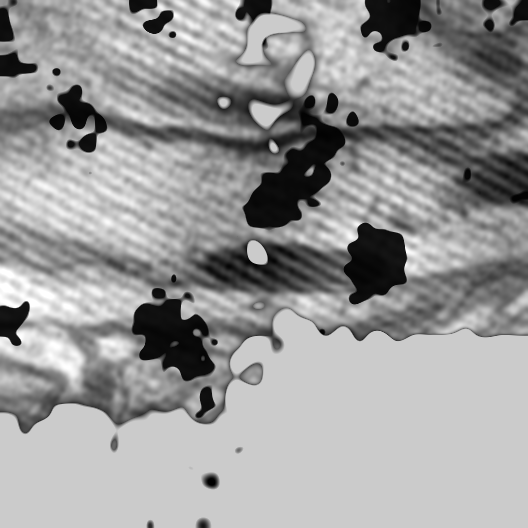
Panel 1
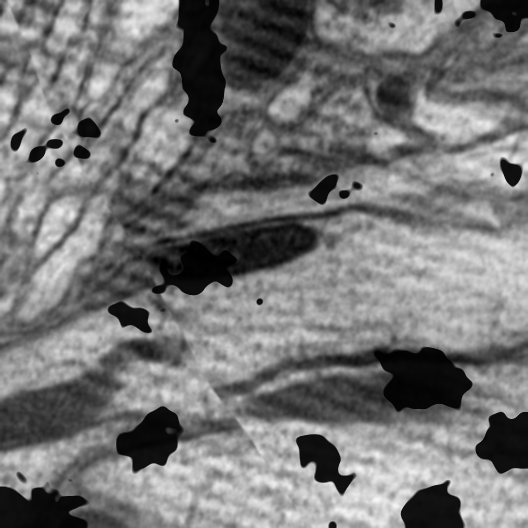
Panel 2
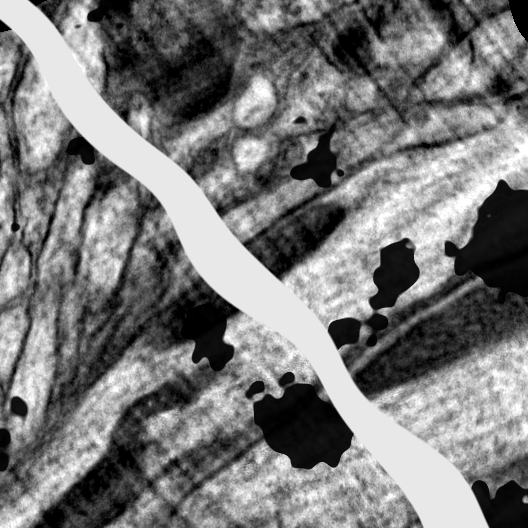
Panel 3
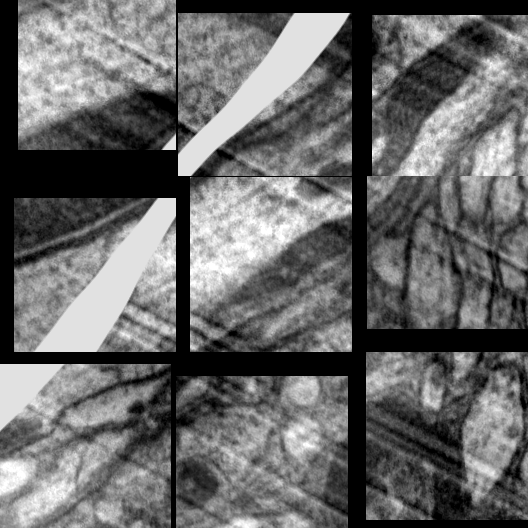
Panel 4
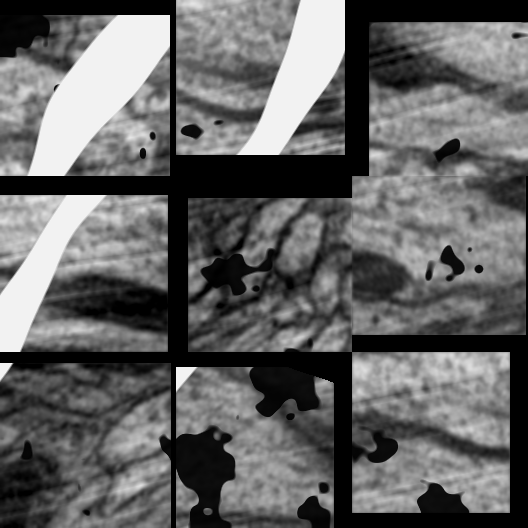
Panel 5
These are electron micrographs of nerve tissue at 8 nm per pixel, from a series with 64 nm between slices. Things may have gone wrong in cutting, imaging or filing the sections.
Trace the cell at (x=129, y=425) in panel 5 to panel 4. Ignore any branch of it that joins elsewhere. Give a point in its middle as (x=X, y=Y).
(x=433, y=286)

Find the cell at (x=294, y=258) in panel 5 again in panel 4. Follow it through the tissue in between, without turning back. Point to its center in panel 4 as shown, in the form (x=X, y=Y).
(x=506, y=194)

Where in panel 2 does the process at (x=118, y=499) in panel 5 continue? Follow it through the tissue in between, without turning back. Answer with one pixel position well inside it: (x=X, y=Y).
(x=149, y=86)

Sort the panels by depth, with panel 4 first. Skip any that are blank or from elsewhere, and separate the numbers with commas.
4, 3, 2, 1, 5

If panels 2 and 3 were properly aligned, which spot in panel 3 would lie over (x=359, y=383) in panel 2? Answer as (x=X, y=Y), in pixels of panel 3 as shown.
(x=447, y=315)

